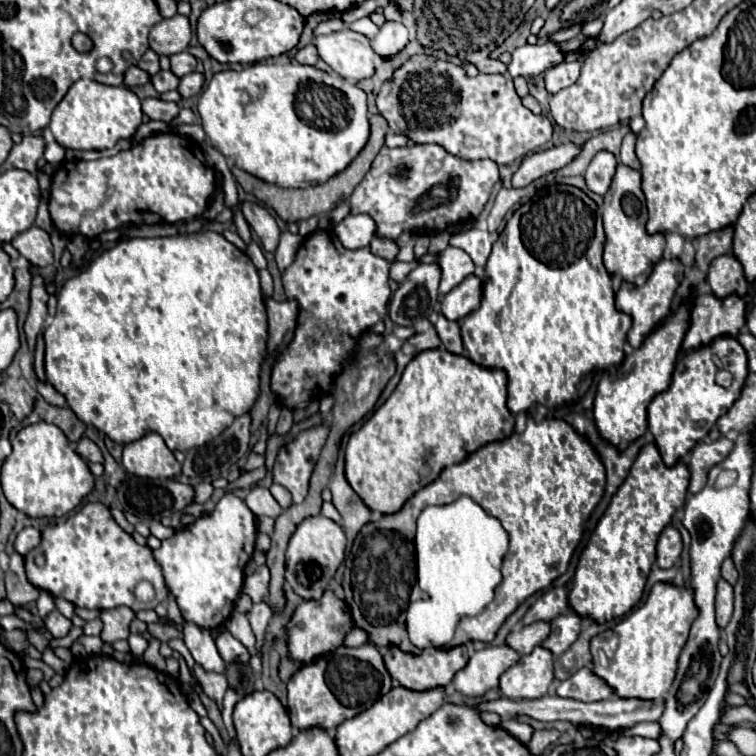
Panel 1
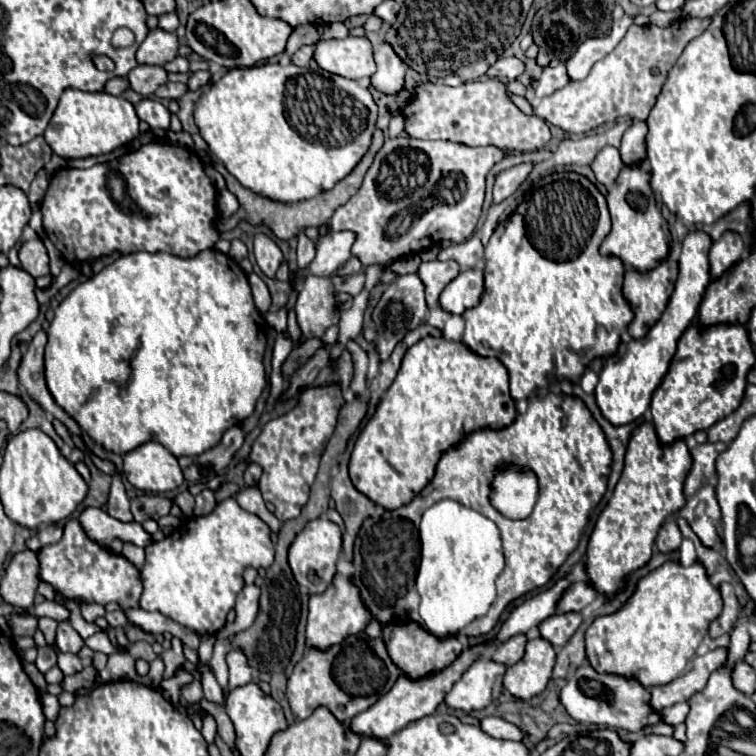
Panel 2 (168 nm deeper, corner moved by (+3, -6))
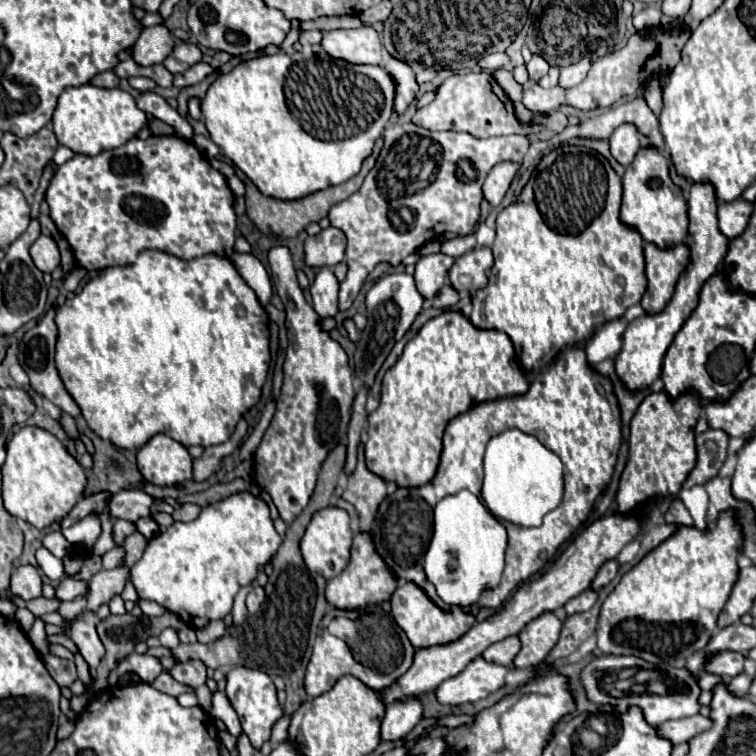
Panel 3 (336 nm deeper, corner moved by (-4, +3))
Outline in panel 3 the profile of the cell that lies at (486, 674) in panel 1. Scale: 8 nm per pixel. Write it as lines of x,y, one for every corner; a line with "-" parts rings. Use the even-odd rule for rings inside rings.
478,656
476,660
472,660
472,664
468,664
464,672
460,672
460,676
444,680
444,684
440,684
440,688
436,690
436,698
440,704
450,706
482,700
504,686
506,674
506,666
488,662
482,656

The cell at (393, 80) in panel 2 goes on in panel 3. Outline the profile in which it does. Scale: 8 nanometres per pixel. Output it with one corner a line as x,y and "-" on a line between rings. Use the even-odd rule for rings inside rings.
388,58
386,64
384,64
384,70
390,74
390,78
394,80
394,86
396,86
396,94
394,94
394,108
396,112
404,112
410,102
416,98
418,94
418,82
416,82
416,76
414,76
414,70
404,64
402,60
396,60
396,58

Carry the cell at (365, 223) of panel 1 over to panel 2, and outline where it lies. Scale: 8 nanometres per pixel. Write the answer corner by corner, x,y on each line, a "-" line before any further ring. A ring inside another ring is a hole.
329,231
315,245
315,259
309,265
309,273
313,275
331,275
351,257
351,245
355,241
355,233
351,231

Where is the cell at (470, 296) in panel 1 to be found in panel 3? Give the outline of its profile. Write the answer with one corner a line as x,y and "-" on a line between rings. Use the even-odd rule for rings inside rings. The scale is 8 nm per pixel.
474,248
472,252
466,252
464,256
456,258
454,266
450,268
450,286
456,290
456,292
476,292
480,288
484,288
488,284
488,274
486,270
490,270
494,264
494,258
492,258
492,250
490,248

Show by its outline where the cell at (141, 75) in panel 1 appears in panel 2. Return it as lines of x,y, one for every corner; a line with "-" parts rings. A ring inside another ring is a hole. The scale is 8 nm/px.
113,77
113,79
109,79
109,81
105,83
103,91
105,91
105,93
111,93
111,95
121,95
127,87
129,87
127,79
123,79
123,77

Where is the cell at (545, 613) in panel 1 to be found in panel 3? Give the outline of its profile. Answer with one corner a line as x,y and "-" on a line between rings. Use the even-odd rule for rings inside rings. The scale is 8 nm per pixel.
608,560
606,564
602,564
600,570
598,570
598,574
596,574
596,578
594,578
592,584
590,584
590,590
600,590
600,588
604,588
604,586
616,576
616,572
618,572
616,560

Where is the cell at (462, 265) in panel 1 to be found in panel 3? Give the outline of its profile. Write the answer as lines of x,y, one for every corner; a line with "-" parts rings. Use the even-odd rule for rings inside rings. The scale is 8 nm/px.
430,254
418,260
414,280
416,280
416,286
420,288
420,294
426,300
436,296
436,292
446,284
446,276
452,264
454,264
454,258
446,254

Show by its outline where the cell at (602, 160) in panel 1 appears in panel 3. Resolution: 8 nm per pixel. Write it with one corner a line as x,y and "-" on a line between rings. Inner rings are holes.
622,124
610,136
610,152
618,164
628,166
640,148
640,134
632,124

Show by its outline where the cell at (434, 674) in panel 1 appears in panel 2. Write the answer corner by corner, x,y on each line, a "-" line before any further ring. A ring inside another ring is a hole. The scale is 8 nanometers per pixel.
393,621
393,625
385,625
383,627
383,639
387,645
387,651
393,659
393,663
407,675
413,679
425,677
429,673
441,671
445,669
449,663
453,663
453,659
463,651
463,645
457,641
457,637
435,637
429,631
425,631
419,623
415,621

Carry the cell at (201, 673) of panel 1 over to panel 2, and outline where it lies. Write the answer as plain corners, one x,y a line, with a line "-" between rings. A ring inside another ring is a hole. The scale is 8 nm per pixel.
203,699
203,701
201,701
201,707
203,707
203,709
207,709
207,711
215,717
219,737
229,745
229,749
231,749
231,751
235,751
235,749
237,749
237,747
235,747
235,729
233,729
233,723
229,721
229,717
227,717
225,709
223,709
223,707
219,707
219,705
215,705
215,703
209,703
207,699

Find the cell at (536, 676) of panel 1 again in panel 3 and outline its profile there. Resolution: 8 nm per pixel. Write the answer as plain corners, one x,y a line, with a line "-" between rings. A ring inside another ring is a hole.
546,612
532,620
532,624
528,624
518,634
522,640
522,650
514,658
514,666
520,670
538,668
546,660
550,650
558,644
560,624
562,620
552,612

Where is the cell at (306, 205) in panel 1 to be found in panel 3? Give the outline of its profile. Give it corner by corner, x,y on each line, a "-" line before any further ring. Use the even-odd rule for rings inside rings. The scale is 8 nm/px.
382,138
376,142
374,152
364,160
362,170
360,170
356,176
352,176
352,178
346,180
344,184
338,184
338,186
332,186
332,188
314,192
314,194
310,194
310,196
306,196
306,198
300,198
300,200
278,200
278,198
264,196
264,194
252,184
252,180
250,180
248,176
244,176
244,174
236,168
238,176
242,178
242,182
244,182
244,186
246,186
246,214
250,216
250,220
252,220
264,234
278,234
278,236
282,236
282,238
294,238
294,236
300,234
308,224
318,222
320,218
328,216
328,210
330,210
334,204
346,200
350,194
354,194
354,192
362,186
362,180
364,180
364,176
372,170
374,162
376,162
376,158
378,158
378,154
380,154
380,150
382,150

